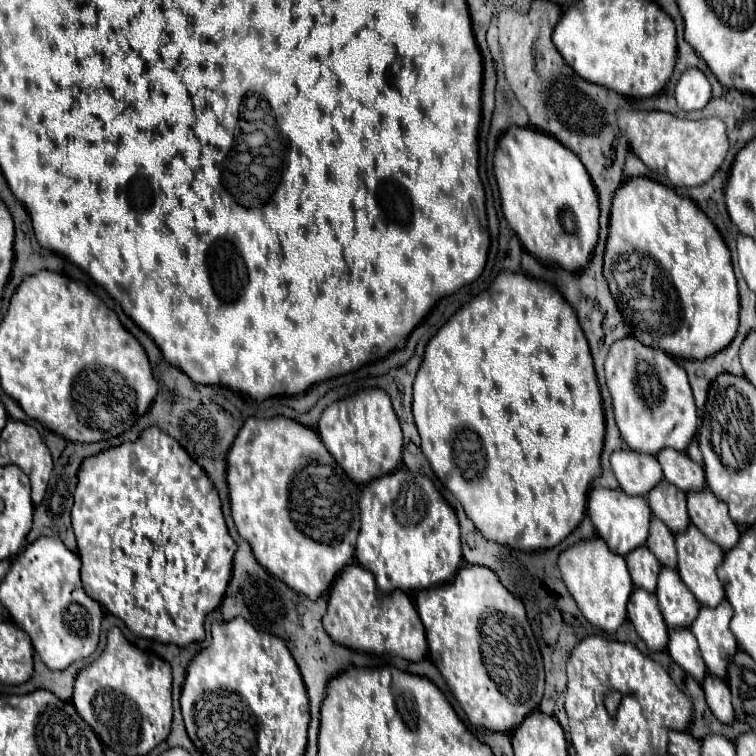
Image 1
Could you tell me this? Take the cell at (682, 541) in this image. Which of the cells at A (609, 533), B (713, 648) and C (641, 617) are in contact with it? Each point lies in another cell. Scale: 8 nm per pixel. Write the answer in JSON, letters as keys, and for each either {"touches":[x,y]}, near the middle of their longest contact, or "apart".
{"A":"apart","B":{"touches":[713,606]},"C":"apart"}

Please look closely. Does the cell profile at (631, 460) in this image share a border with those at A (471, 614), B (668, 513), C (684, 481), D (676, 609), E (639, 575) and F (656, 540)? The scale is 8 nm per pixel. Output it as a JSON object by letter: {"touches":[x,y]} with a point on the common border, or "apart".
{"A":"apart","B":{"touches":[654,486]},"C":{"touches":[660,466]},"D":"apart","E":"apart","F":"apart"}

